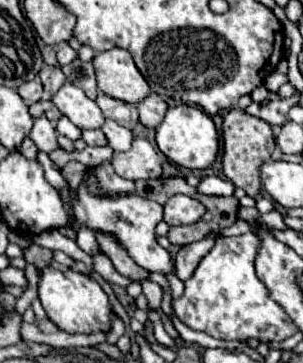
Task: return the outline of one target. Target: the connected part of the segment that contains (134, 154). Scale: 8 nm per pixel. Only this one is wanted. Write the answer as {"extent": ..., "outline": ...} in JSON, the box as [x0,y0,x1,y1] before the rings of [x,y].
{"extent":[112,139,162,179],"outline":[[[134,139],[132,149],[126,153],[114,153],[112,165],[124,179],[158,179],[162,175],[162,161],[154,147],[146,139]]]}

